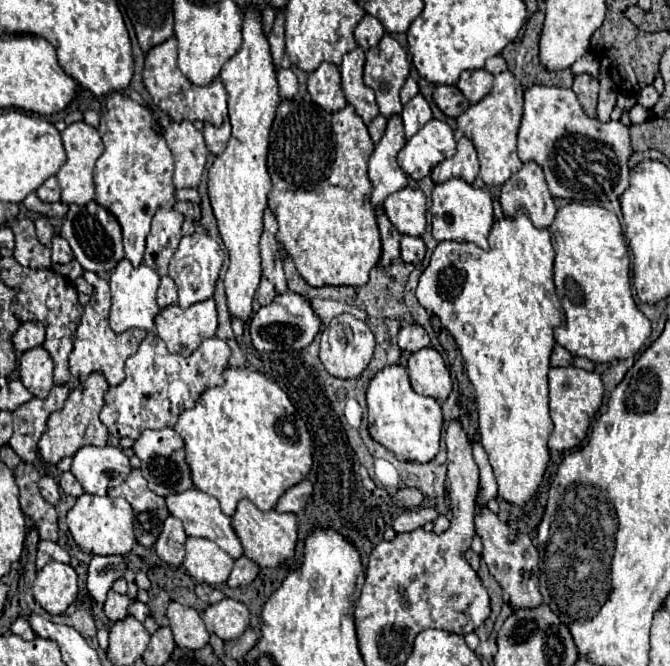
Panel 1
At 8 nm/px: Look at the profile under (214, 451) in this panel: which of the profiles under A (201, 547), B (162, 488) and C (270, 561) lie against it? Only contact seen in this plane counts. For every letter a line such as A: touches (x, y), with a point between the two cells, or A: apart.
A: apart
B: touches (184, 455)
C: touches (254, 504)

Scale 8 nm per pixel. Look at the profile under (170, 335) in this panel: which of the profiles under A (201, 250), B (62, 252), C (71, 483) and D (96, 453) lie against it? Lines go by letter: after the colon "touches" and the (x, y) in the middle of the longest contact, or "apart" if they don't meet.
A: touches (193, 303)
B: apart
C: apart
D: apart

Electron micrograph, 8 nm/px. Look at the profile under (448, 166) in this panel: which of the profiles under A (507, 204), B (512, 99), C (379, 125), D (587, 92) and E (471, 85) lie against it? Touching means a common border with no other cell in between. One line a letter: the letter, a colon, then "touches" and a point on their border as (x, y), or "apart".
A: apart
B: touches (475, 151)
C: apart
D: apart
E: apart

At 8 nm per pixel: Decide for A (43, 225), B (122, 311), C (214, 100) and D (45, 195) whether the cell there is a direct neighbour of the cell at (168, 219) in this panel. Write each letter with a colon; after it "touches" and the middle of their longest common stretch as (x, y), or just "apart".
A: apart
B: touches (152, 269)
C: apart
D: apart

